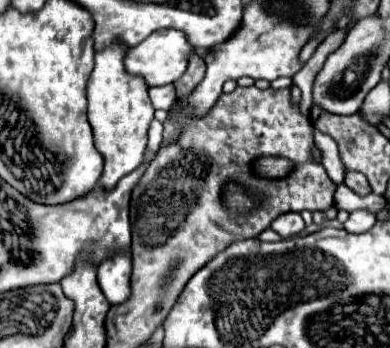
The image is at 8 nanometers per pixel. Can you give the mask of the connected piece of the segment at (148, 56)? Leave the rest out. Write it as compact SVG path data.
M162 29L162 31L154 31L154 35L146 37L140 45L126 51L124 69L130 75L142 77L148 87L160 87L160 85L174 83L174 79L180 79L180 75L186 71L186 59L190 53L192 47L186 43L186 35L182 35L182 31Z

